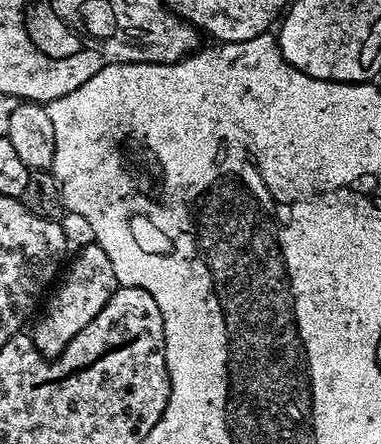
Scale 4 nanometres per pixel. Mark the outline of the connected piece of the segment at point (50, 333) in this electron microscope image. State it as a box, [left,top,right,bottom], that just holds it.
[30,245,117,360]

